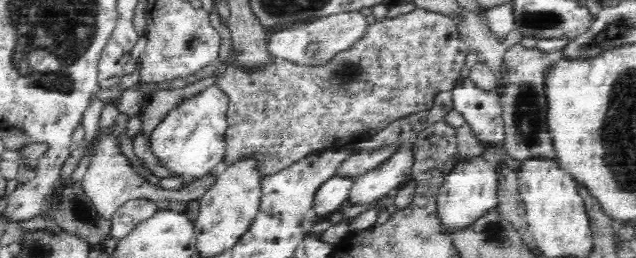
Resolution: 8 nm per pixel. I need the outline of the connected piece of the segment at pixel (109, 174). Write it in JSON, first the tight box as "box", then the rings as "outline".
{"box":[82,126,215,221],"outline":[[[114,126],[100,127],[98,135],[92,141],[92,155],[88,171],[83,176],[82,187],[86,196],[91,199],[95,210],[97,211],[97,218],[102,221],[110,221],[118,207],[122,207],[124,203],[133,199],[146,198],[157,203],[158,201],[175,201],[178,203],[187,203],[192,199],[200,199],[209,187],[215,184],[214,175],[206,175],[202,178],[194,179],[188,187],[178,189],[178,191],[166,191],[160,186],[156,186],[146,179],[142,178],[135,172],[129,160],[120,150],[120,141],[114,134]]]}

